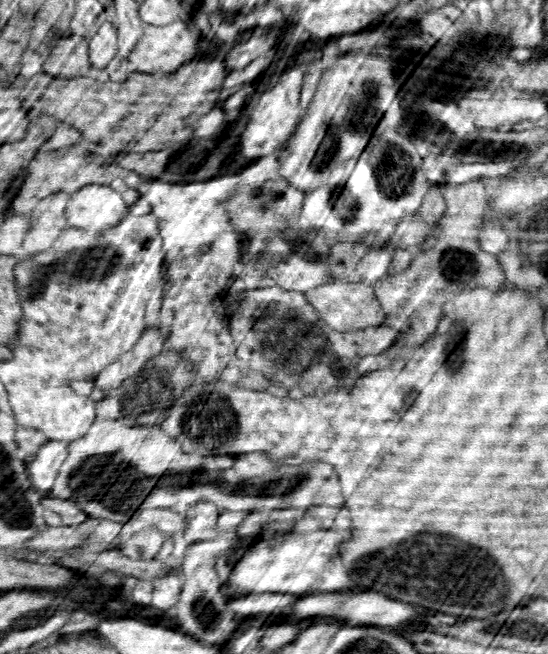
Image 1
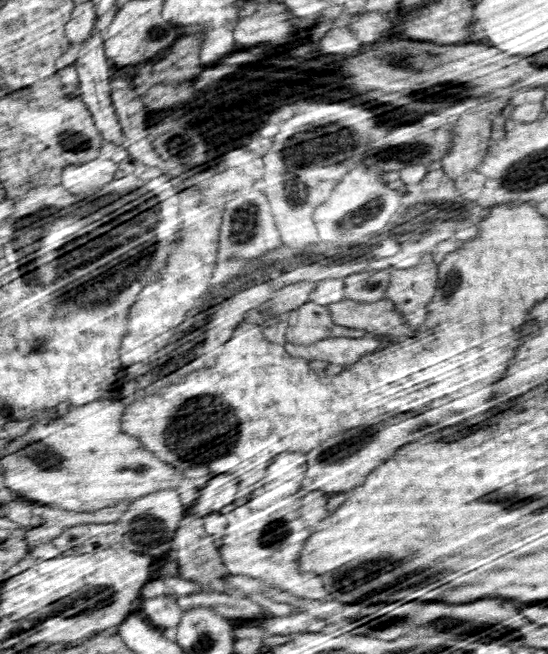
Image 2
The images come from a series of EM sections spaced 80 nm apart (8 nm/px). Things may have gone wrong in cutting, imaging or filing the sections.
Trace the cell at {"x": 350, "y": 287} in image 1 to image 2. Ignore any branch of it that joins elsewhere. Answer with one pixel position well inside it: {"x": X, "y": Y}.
{"x": 378, "y": 317}

